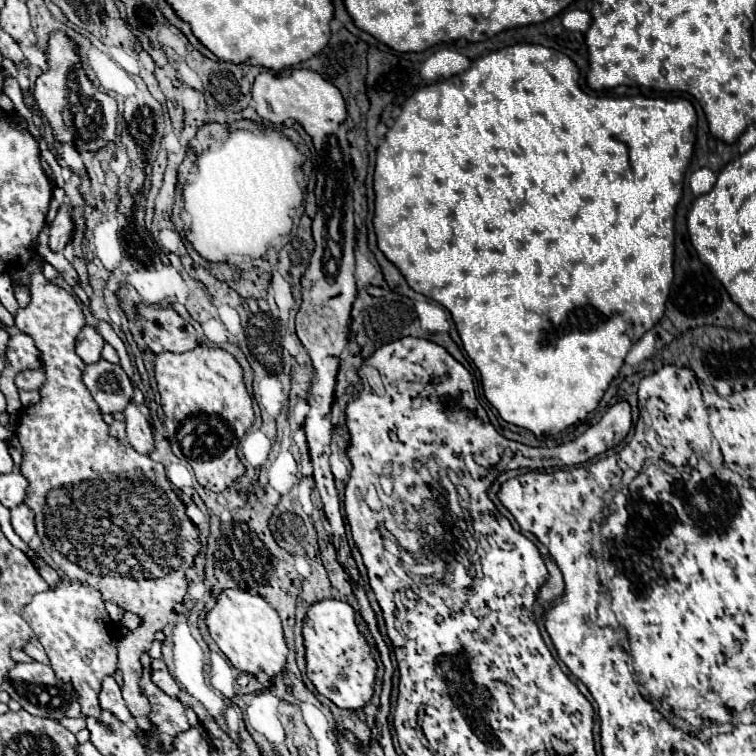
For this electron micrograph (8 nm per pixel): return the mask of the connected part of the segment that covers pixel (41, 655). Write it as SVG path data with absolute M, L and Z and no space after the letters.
M31 639L31 643L27 643L27 647L23 649L31 659L35 659L35 661L39 661L39 663L49 663L49 657L47 657L47 653L45 653L45 649L43 649L43 645L37 641L37 639Z

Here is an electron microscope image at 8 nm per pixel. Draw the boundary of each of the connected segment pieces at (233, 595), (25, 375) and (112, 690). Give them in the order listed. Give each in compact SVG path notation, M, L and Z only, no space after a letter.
M227 589L219 595L215 607L207 615L207 627L211 637L217 641L219 649L227 655L227 659L239 671L257 675L259 671L275 677L285 671L289 647L283 637L283 627L279 613L253 591L243 589Z
M31 369L31 371L21 371L15 375L15 385L25 391L37 391L45 383L45 371L43 369Z
M107 675L101 683L101 691L99 691L99 705L107 711L111 711L117 719L121 719L123 723L129 723L131 721L131 713L125 705L125 699L121 697L121 689L115 681L113 675Z

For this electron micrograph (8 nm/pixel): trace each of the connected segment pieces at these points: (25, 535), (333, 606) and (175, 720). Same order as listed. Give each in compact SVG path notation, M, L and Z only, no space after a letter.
M25 503L11 509L11 525L13 525L15 533L25 543L29 543L33 539L33 535L35 535L35 517L33 517L33 511Z
M337 599L319 601L309 607L303 623L307 675L315 689L341 709L361 709L373 697L377 663L357 627L355 609Z
M147 671L143 673L141 687L143 687L143 693L147 695L147 699L151 701L153 709L151 709L149 719L157 725L159 735L147 735L143 731L139 731L139 733L147 739L149 749L169 751L171 735L175 735L175 731L187 731L187 727L189 727L185 705L177 697L169 697L165 691L161 691L151 681L151 675Z

